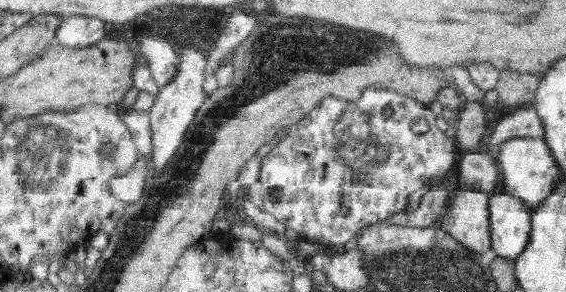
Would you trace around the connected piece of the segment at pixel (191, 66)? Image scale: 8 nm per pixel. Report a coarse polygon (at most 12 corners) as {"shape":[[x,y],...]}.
{"shape":[[181,47],[149,112],[156,175],[205,98],[206,55]]}

